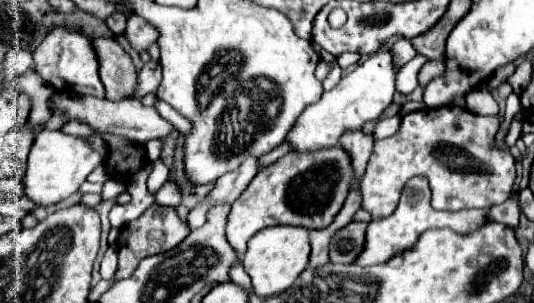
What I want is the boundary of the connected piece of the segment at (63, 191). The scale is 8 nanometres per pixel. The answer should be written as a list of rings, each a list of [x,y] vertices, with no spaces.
[[[41,130],[35,136],[35,142],[27,158],[27,170],[23,174],[25,196],[39,208],[55,206],[57,202],[77,192],[79,186],[87,180],[89,172],[99,164],[101,164],[99,154],[91,150],[83,138],[67,136],[59,130]]]

